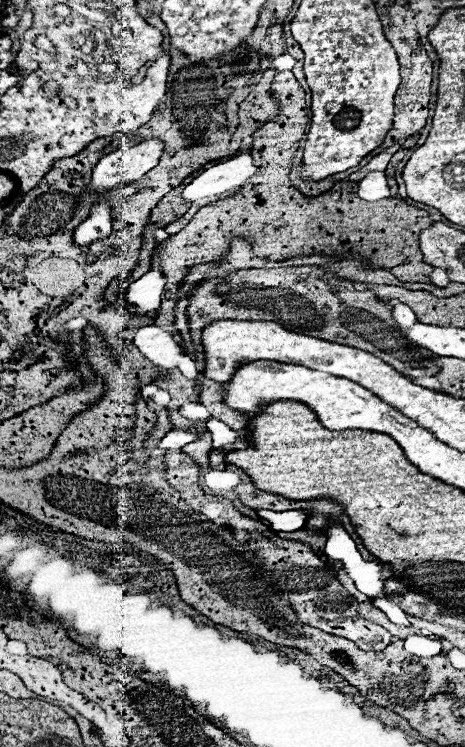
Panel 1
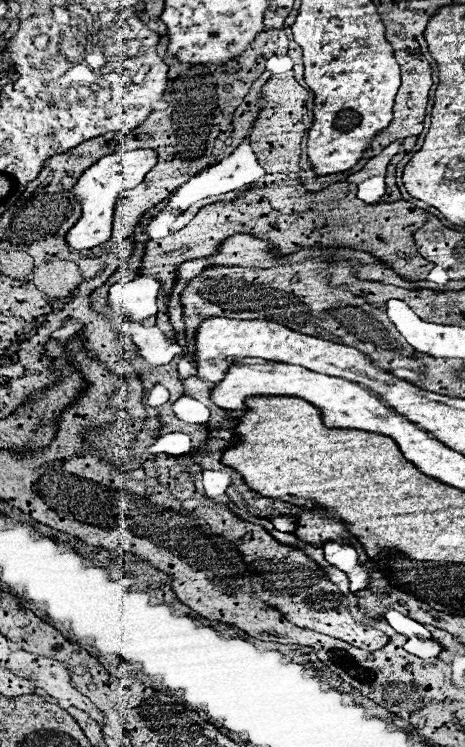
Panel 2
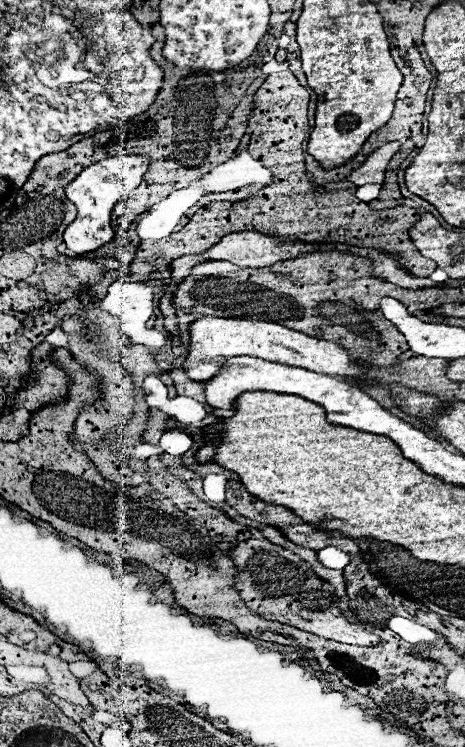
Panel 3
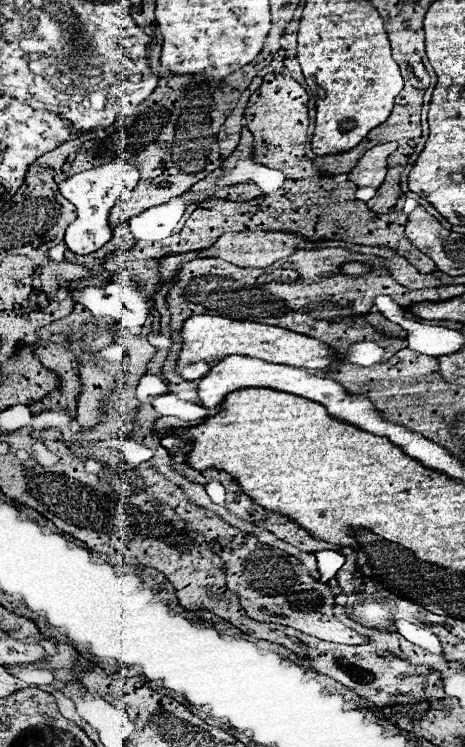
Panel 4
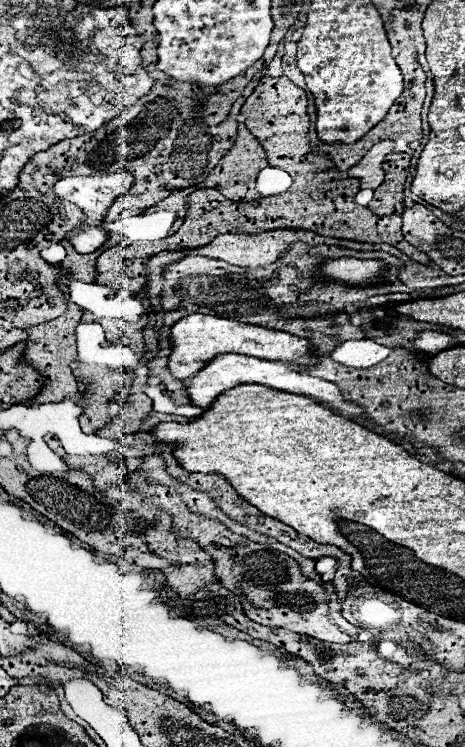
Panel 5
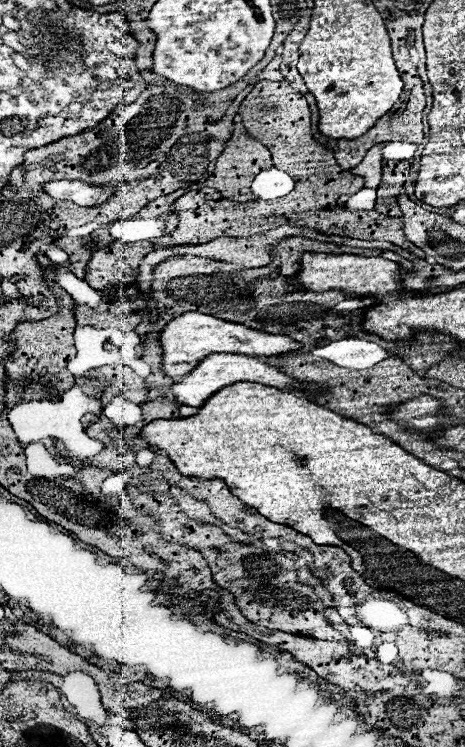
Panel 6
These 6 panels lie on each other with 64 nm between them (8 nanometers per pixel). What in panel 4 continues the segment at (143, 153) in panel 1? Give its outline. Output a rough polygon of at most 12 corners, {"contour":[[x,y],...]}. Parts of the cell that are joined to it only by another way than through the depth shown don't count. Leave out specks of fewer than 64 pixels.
{"contour":[[112,160],[64,180],[78,208],[64,236],[74,254],[112,238],[110,210],[138,186],[140,168]]}

